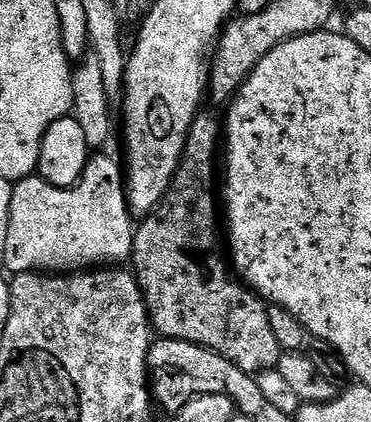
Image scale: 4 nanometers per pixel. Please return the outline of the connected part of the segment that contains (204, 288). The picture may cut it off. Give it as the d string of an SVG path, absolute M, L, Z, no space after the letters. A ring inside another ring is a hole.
M200 111L185 138L183 157L163 203L136 227L130 263L135 264L133 272L143 290L149 323L160 337L212 348L233 366L258 374L278 365L281 349L269 326L268 305L236 279L224 253L219 253L221 212L215 209L215 163L220 163L224 136L220 117Z

